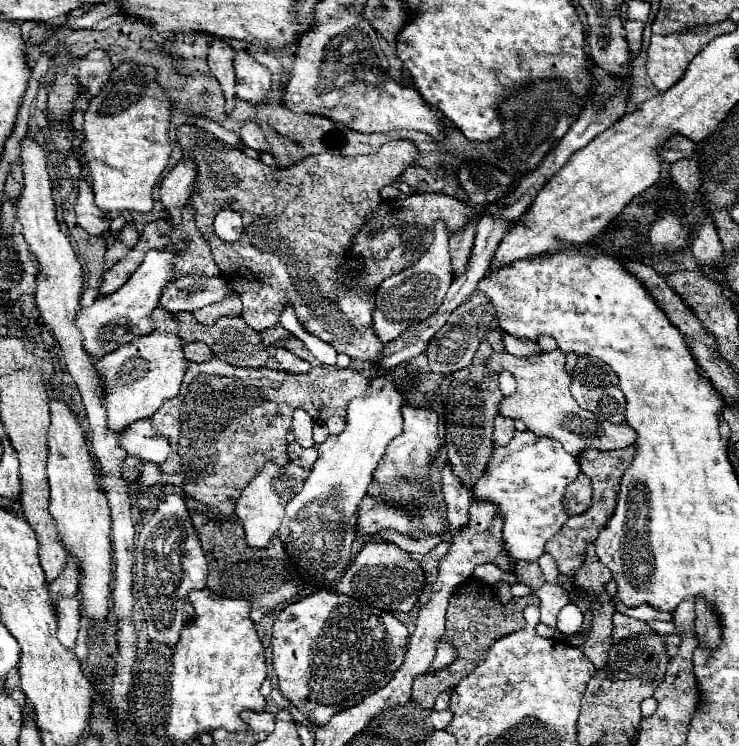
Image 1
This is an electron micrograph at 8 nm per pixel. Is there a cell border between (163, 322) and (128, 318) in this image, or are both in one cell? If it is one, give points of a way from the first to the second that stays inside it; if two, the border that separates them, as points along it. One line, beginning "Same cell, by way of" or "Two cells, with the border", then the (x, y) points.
Two cells, with the border (110, 353), (124, 345), (129, 345), (132, 341), (135, 341), (135, 338), (143, 337), (143, 334), (147, 334), (153, 328), (151, 316), (159, 308)

